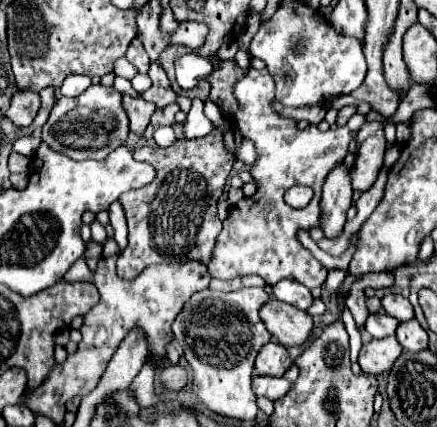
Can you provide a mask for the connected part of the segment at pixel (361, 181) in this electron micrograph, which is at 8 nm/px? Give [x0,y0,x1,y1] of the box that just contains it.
[351,123,387,191]

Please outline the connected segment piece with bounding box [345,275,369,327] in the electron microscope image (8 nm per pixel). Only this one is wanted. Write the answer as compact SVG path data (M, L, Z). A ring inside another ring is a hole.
M363 275L358 277L352 284L348 296L345 299L345 305L351 311L357 327L365 324L369 314L365 304L366 297L364 295L363 285L357 285L357 281L359 281L361 277L363 277Z

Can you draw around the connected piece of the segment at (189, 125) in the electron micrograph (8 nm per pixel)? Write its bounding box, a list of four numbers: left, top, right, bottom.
[183,101,213,139]

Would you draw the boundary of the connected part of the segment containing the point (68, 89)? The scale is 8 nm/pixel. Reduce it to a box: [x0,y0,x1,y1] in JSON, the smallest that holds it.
[61,75,91,97]

